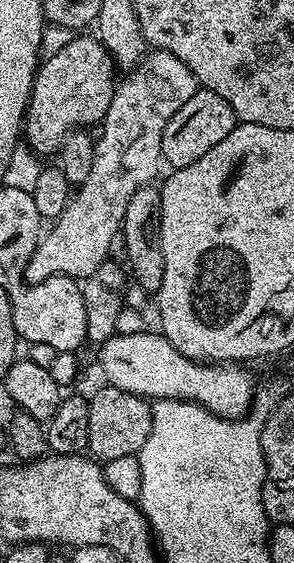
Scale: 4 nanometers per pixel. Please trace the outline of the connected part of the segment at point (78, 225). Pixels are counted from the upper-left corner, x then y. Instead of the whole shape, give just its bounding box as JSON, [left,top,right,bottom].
[24,50,200,284]

